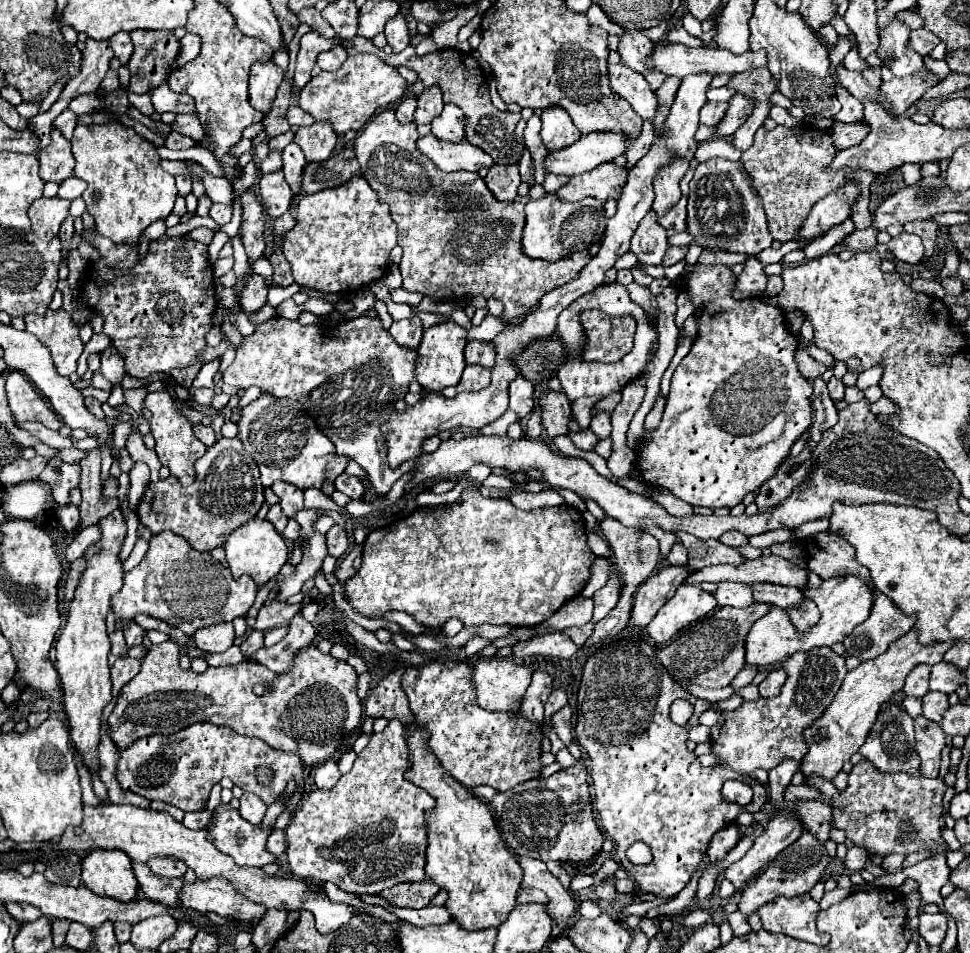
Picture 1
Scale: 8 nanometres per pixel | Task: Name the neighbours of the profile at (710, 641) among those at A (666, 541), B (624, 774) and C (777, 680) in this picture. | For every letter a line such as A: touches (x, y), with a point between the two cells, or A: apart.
A: apart
B: touches (668, 672)
C: apart

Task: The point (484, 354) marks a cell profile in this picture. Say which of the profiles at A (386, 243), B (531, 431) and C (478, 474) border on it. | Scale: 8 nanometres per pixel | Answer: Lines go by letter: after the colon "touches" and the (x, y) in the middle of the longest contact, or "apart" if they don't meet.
A: apart
B: apart
C: apart

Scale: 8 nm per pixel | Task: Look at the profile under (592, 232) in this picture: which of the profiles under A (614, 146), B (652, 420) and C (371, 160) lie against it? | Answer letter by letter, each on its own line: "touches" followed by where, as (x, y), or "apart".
A: apart
B: apart
C: touches (539, 257)

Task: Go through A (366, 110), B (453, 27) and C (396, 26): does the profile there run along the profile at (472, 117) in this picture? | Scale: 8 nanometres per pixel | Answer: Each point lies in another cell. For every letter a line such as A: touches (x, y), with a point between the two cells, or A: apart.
A: touches (389, 63)
B: touches (446, 47)
C: touches (404, 48)

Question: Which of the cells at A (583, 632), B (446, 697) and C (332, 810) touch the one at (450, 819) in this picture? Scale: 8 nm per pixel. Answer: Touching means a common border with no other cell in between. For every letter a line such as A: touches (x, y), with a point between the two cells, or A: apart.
A: apart
B: touches (438, 759)
C: touches (428, 793)

